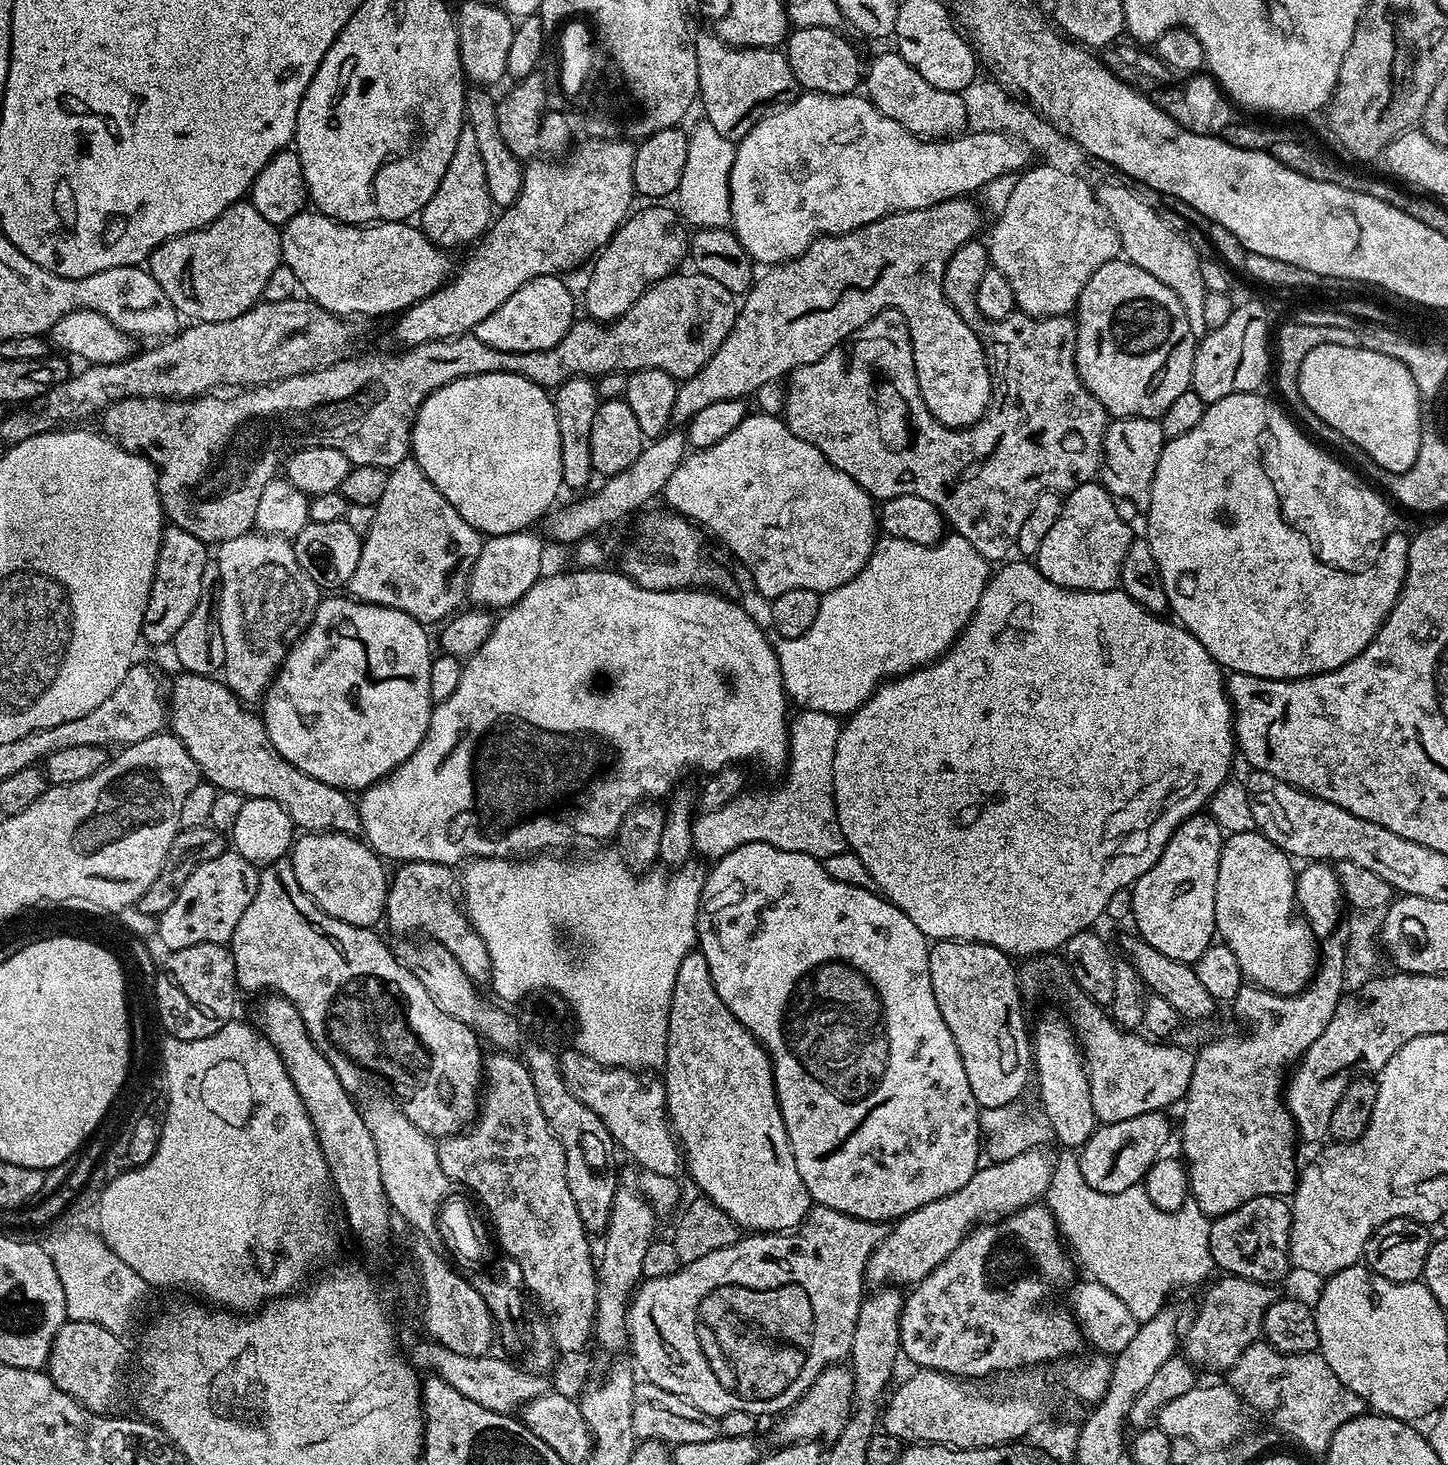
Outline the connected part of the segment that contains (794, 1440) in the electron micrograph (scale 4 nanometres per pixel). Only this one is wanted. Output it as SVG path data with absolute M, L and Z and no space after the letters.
M844 1366L825 1368L806 1389L804 1397L777 1419L780 1421L777 1422L772 1436L777 1440L775 1443L780 1446L800 1444L804 1440L831 1442L842 1434L853 1407L851 1371Z

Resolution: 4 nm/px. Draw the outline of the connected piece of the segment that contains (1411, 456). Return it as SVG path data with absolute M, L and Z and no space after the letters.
M1323 344L1314 346L1298 374L1298 390L1306 406L1316 415L1321 425L1333 428L1340 436L1345 436L1352 444L1357 444L1367 459L1373 460L1388 472L1405 472L1414 466L1420 449L1420 398L1419 388L1411 377L1410 370L1398 358L1380 354L1375 350Z

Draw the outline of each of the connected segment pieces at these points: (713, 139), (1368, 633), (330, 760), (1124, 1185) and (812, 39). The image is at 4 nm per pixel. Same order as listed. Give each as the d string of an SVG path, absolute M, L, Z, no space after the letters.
M700 122L696 129L688 132L686 167L682 170L682 182L674 193L680 199L678 211L689 225L703 228L725 228L732 222L730 210L730 170L734 166L736 144L722 138L714 126Z
M1259 391L1235 392L1226 394L1226 398L1218 398L1213 404L1205 407L1202 418L1198 418L1198 426L1194 430L1186 430L1186 434L1171 437L1165 443L1162 454L1158 458L1158 466L1154 474L1154 482L1150 490L1150 502L1146 509L1148 515L1148 533L1146 539L1150 550L1154 550L1154 558L1160 567L1164 589L1168 595L1168 607L1171 615L1187 630L1206 646L1206 650L1215 658L1221 669L1229 673L1241 672L1267 680L1300 680L1303 676L1317 676L1323 672L1334 670L1350 658L1362 654L1366 646L1378 634L1382 622L1390 614L1394 602L1400 596L1400 586L1406 578L1408 569L1409 533L1389 531L1384 538L1384 547L1379 549L1380 565L1376 572L1373 570L1345 570L1323 564L1316 555L1315 548L1303 532L1289 524L1280 511L1280 500L1276 497L1274 486L1266 474L1261 457L1252 449L1252 436L1263 437L1268 423L1270 404L1260 397Z
M347 594L325 595L316 608L316 613L312 615L312 623L309 624L304 635L288 649L288 654L280 664L280 669L277 670L272 685L268 688L262 701L264 729L270 742L274 742L274 750L278 750L278 754L282 754L282 758L286 758L286 762L290 762L294 766L298 766L298 770L310 774L310 778L318 778L318 782L326 782L326 786L342 788L349 794L356 794L369 788L371 784L376 784L383 776L390 775L395 768L402 766L402 762L406 762L406 758L410 758L410 754L414 754L414 750L418 750L428 729L434 707L430 694L430 666L434 649L432 649L431 642L428 641L428 632L429 629L425 625L410 618L410 614L406 614L402 610L353 600Z
M1147 1112L1138 1114L1138 1118L1126 1118L1126 1122L1114 1122L1113 1124L1100 1124L1097 1130L1083 1148L1079 1149L1078 1159L1082 1178L1086 1178L1086 1186L1090 1186L1099 1192L1109 1192L1118 1194L1122 1190L1130 1190L1130 1186L1140 1184L1144 1180L1147 1172L1153 1163L1160 1159L1164 1147L1168 1144L1168 1139L1173 1139L1174 1124L1167 1120L1164 1112Z
M810 26L809 28L792 28L786 41L786 55L790 62L790 70L794 70L794 78L800 83L801 89L835 96L853 95L862 84L862 64L860 56L852 49L852 44L835 28Z

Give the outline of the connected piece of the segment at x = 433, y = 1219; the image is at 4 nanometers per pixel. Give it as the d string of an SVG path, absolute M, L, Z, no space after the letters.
M384 1098L381 1104L372 1104L362 1112L366 1130L374 1138L378 1150L378 1166L382 1170L382 1186L395 1215L400 1216L425 1241L437 1239L437 1216L445 1201L449 1199L450 1182L438 1166L437 1141L422 1134L414 1122L410 1122L391 1099Z

